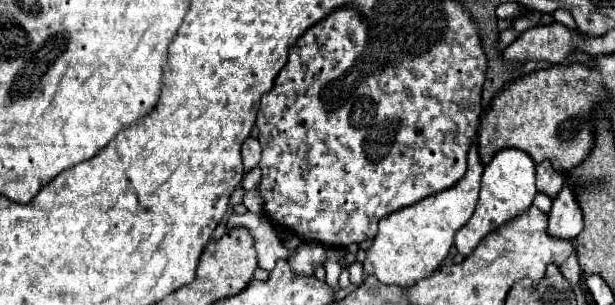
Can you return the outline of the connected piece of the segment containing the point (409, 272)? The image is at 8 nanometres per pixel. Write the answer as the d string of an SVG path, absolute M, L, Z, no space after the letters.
M472 145L468 153L468 171L462 177L460 183L454 187L426 197L418 201L416 205L398 209L378 223L378 233L372 239L372 245L366 251L366 259L362 263L364 267L364 279L368 275L374 275L384 285L400 285L410 287L418 283L424 277L430 277L440 263L446 259L450 247L454 245L456 231L472 217L476 203L478 203L478 191L480 191L480 177L482 177L482 163L476 151L476 145Z

